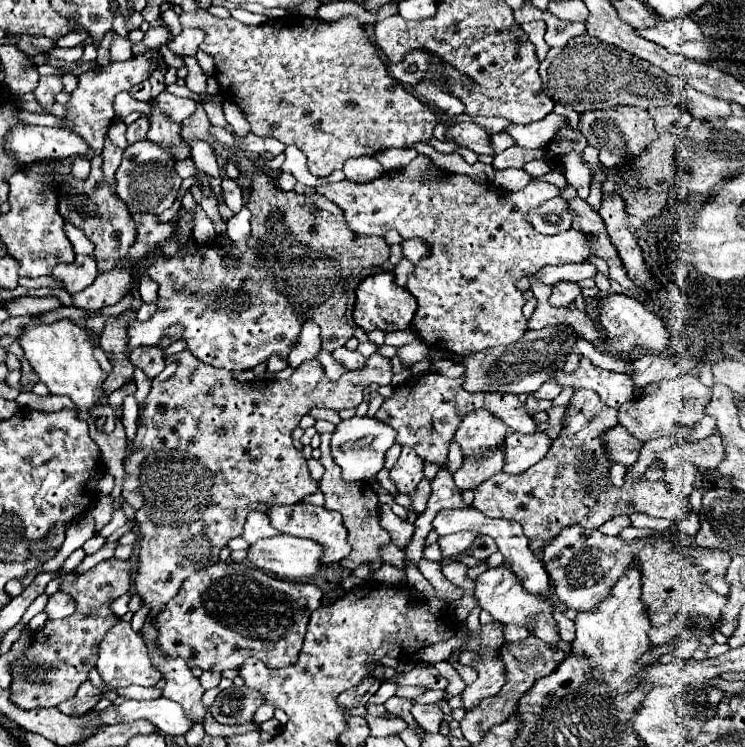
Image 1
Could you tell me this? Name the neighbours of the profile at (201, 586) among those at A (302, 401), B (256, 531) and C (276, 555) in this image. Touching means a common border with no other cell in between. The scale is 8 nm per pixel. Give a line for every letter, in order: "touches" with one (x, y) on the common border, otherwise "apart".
A: touches (165, 608)
B: apart
C: touches (272, 575)

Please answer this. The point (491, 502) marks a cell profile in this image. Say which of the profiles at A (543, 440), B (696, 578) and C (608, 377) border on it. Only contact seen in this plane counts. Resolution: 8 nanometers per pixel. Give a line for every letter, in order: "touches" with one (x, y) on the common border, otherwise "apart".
A: touches (531, 466)
B: touches (575, 525)
C: touches (598, 396)

